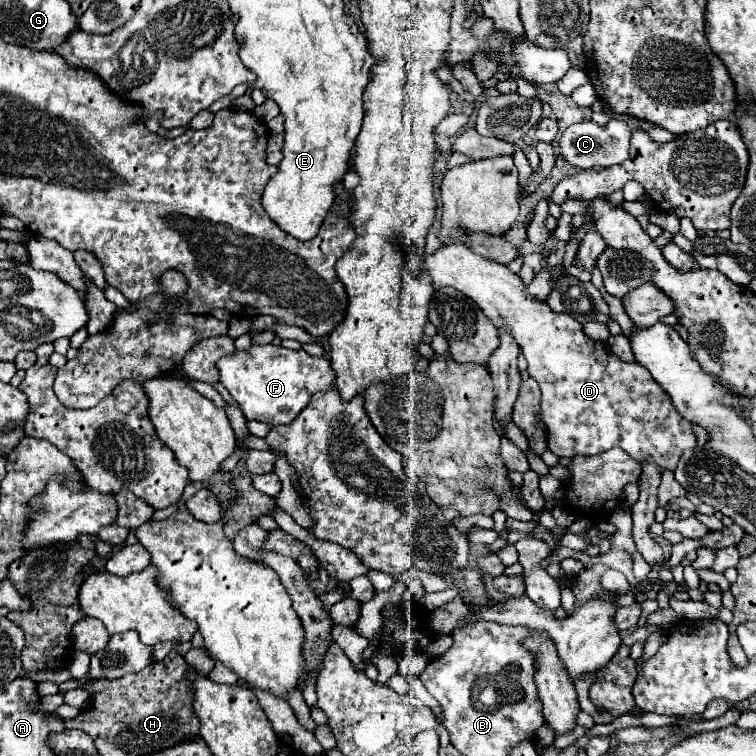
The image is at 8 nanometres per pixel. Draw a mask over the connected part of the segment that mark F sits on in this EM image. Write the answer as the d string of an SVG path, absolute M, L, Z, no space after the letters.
M252 344L246 352L234 352L216 362L220 382L226 386L230 396L236 400L246 420L258 420L268 426L290 424L300 410L306 408L312 392L332 388L336 374L326 358L310 356L304 350L288 350L274 344Z

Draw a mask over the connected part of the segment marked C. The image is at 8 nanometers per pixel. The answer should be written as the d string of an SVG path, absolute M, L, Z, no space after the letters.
M610 118L608 124L598 126L594 122L580 122L580 124L572 124L562 136L560 136L560 150L562 156L576 168L594 168L594 166L614 166L614 164L622 164L628 158L628 142L630 142L630 126L624 120L618 118Z

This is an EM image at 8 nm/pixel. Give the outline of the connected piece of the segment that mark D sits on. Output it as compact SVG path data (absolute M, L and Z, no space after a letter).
M466 244L458 246L442 246L432 256L418 258L416 250L406 252L408 266L412 274L420 274L426 270L430 278L434 280L434 288L456 288L468 298L472 298L488 320L496 328L508 328L514 340L518 342L524 358L528 360L528 374L540 384L542 390L542 420L548 428L548 448L558 458L574 458L578 454L582 456L594 456L600 454L600 450L608 450L612 446L622 448L626 454L630 454L634 460L644 464L648 458L654 460L654 464L662 470L676 468L680 456L684 450L696 446L696 436L688 420L684 420L674 408L666 392L654 382L650 372L640 364L628 364L622 362L616 354L606 350L604 342L590 340L582 332L582 324L572 320L568 314L556 314L548 308L546 302L540 302L536 296L526 292L526 284L520 280L518 274L510 272L508 266L492 262L484 256L474 254Z

